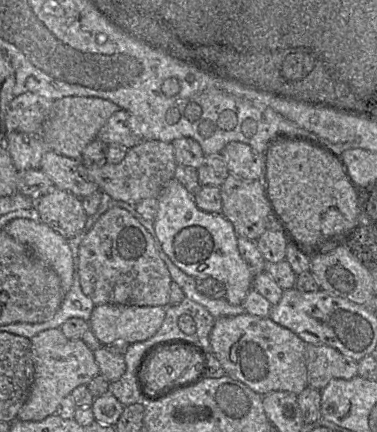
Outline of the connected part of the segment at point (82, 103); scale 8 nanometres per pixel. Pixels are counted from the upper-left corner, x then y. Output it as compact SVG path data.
M70 96L57 99L42 125L40 138L46 149L72 159L81 159L83 151L96 139L105 122L119 110L113 102L97 97Z

